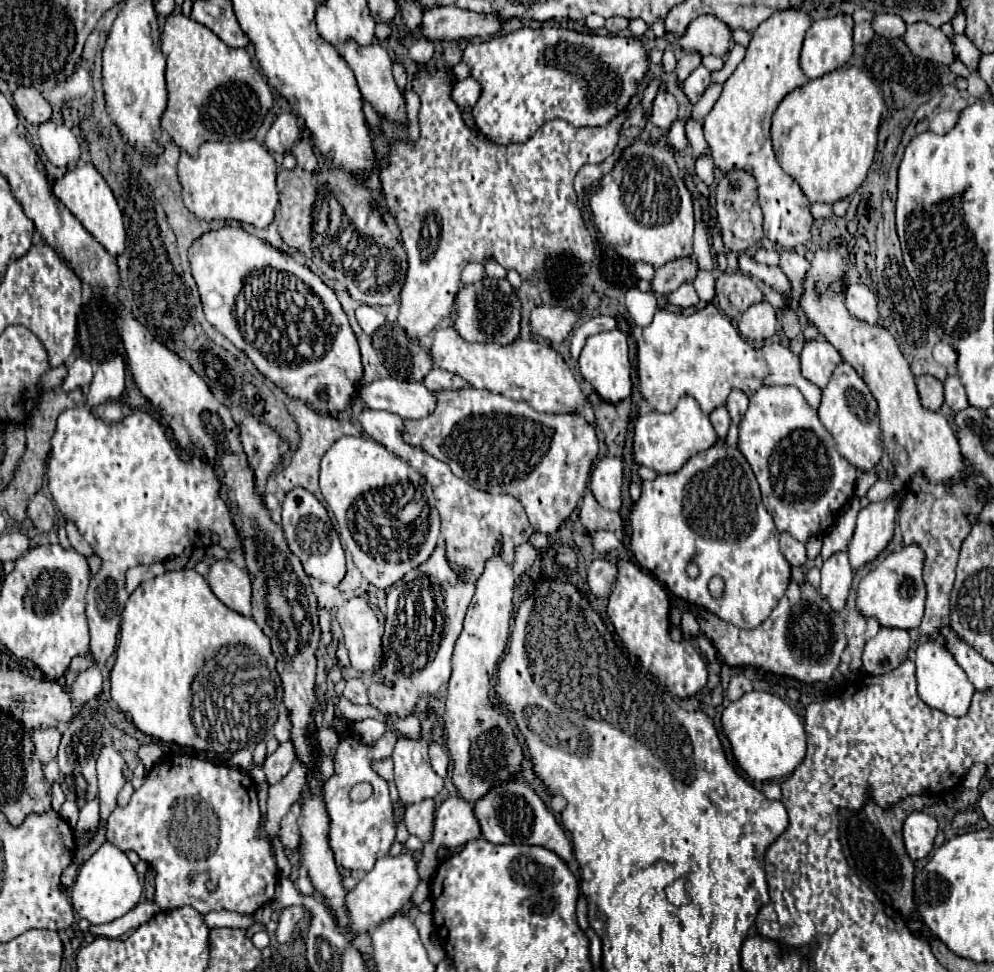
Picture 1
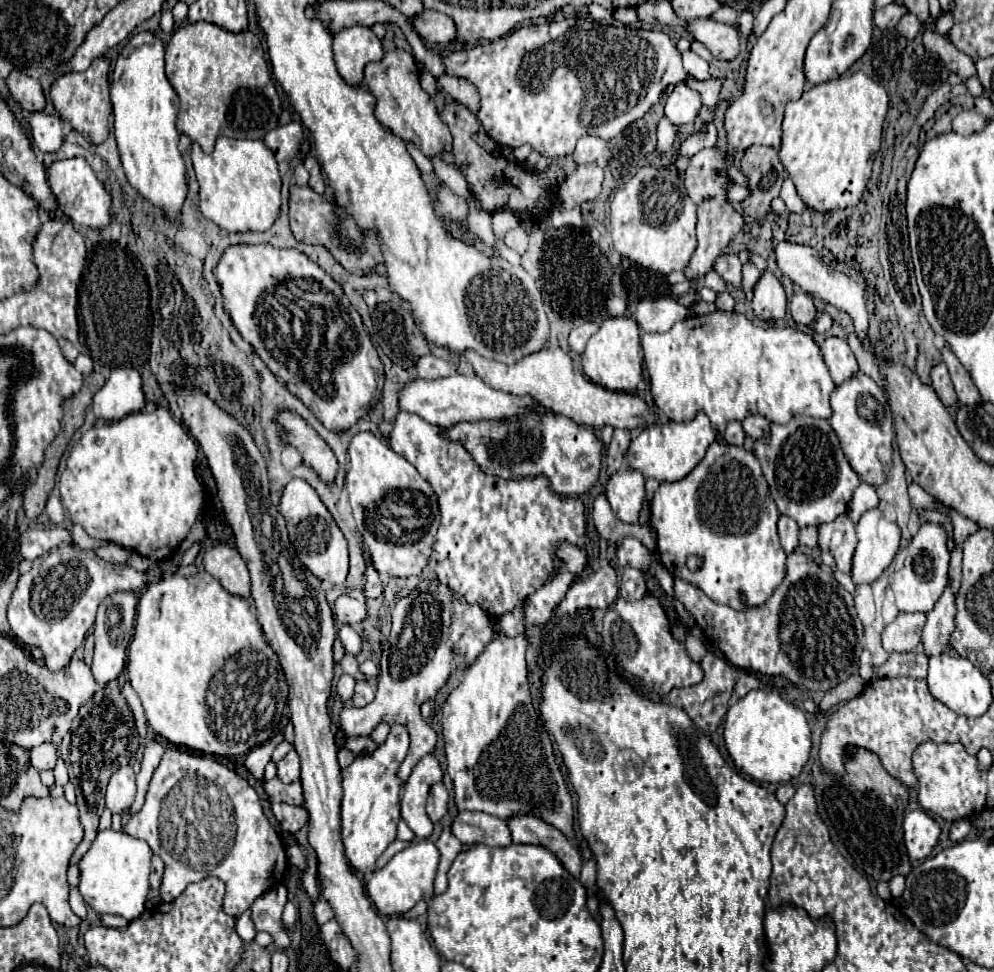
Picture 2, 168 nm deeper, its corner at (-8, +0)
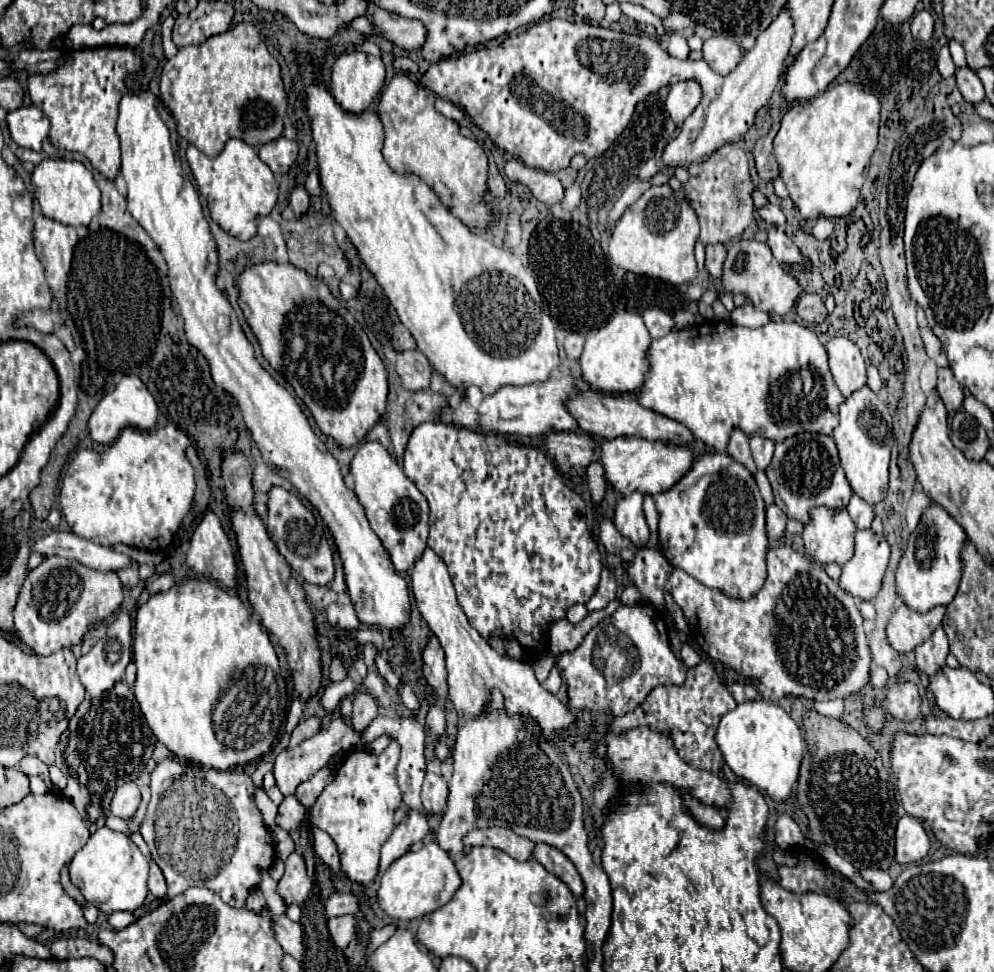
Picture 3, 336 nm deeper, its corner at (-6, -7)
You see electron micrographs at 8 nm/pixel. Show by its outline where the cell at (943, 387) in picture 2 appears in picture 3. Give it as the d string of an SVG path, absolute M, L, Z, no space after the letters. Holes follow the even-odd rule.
M938 368L938 388L936 390L948 412L956 412L962 406L964 402L962 386L958 384L950 368Z

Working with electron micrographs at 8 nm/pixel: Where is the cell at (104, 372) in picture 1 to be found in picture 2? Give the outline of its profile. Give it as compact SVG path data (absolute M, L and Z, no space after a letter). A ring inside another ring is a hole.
M132 367L112 371L106 385L94 395L92 411L96 419L120 421L122 417L144 409L146 397L142 391L142 377Z

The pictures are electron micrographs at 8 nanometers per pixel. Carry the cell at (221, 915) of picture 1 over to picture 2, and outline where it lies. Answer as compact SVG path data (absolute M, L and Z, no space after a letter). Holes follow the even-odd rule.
M280 883L266 891L262 897L258 897L252 905L252 919L256 925L256 931L268 931L274 937L276 949L286 951L290 947L290 937L282 929L282 909L286 905L286 887Z

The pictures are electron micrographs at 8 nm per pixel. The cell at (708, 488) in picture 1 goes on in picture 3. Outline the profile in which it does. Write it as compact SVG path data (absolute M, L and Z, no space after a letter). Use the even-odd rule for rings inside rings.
M702 454L678 484L656 496L656 510L660 516L658 548L674 568L684 570L704 586L722 590L728 598L752 598L764 586L766 554L770 548L766 538L766 504L746 466L734 462L728 454Z

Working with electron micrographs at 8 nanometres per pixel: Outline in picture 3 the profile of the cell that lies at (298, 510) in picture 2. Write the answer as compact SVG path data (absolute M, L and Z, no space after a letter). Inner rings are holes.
M274 486L268 492L266 528L270 538L276 542L278 552L286 558L286 562L298 576L318 586L326 586L334 580L334 556L328 546L328 538L324 536L322 526L318 526L314 514L304 506L304 502L296 494L280 486Z

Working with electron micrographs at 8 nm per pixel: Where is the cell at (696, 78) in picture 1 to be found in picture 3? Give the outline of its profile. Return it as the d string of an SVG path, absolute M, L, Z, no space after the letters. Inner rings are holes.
M670 34L668 36L668 52L672 54L672 56L676 56L676 58L688 58L688 54L690 54L690 48L688 48L688 44L686 44L686 38L684 36L680 36L680 34Z

